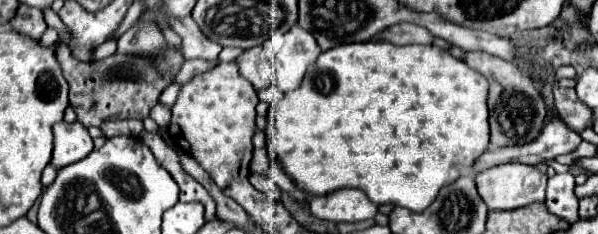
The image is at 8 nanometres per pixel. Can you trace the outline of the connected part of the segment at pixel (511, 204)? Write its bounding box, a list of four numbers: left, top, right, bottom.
[477,164,547,210]

